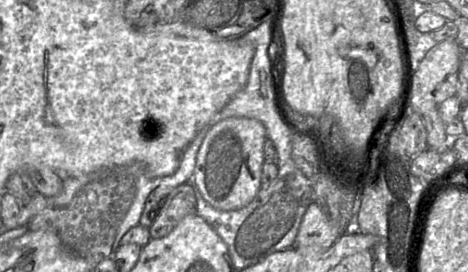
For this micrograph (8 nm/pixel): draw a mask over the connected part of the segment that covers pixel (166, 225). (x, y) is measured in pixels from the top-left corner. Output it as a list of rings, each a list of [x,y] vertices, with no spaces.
[[[191,183],[174,188],[166,197],[157,217],[149,228],[150,237],[159,239],[169,235],[188,215],[197,213],[197,198]]]

